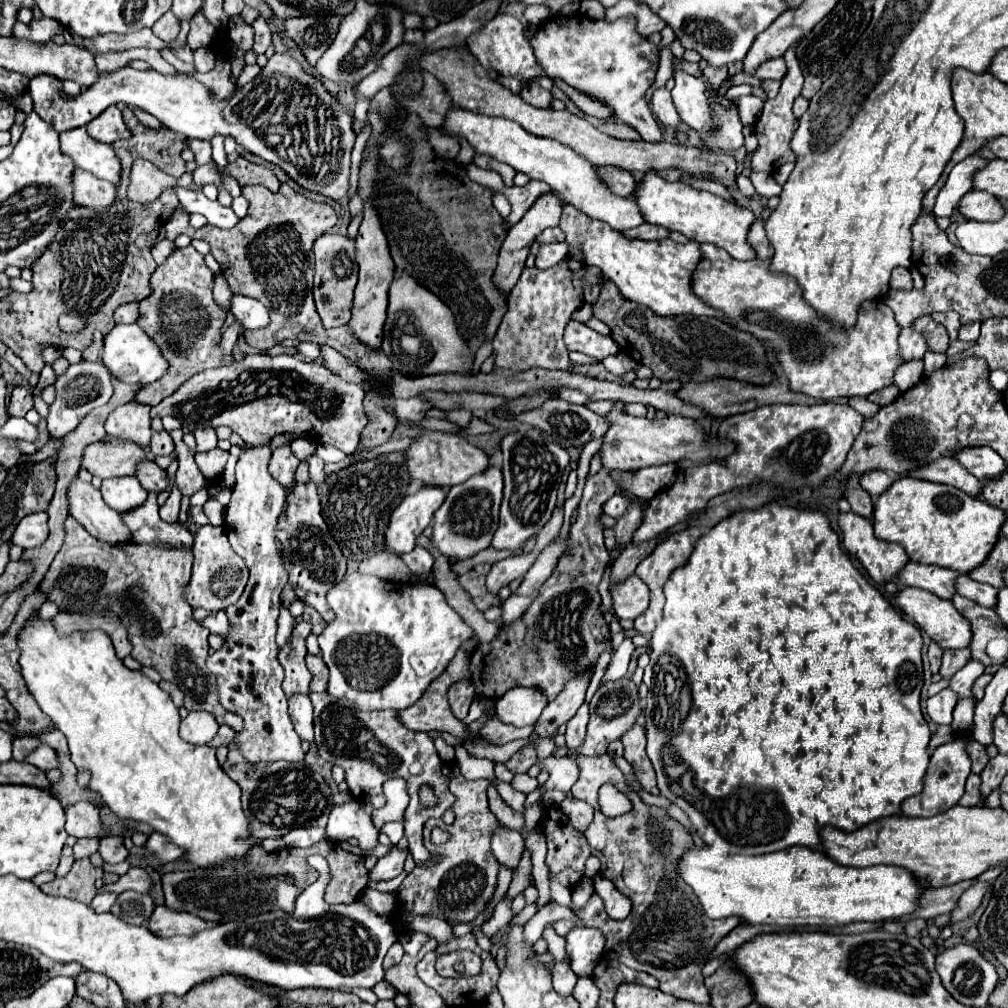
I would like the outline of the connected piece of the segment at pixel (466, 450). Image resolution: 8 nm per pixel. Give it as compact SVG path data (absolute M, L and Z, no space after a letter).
M432 431L416 437L416 441L406 451L406 461L412 479L420 479L424 481L424 485L438 485L438 487L452 487L464 483L472 475L484 473L490 467L490 459L482 449L470 445L460 435L442 433L442 431Z

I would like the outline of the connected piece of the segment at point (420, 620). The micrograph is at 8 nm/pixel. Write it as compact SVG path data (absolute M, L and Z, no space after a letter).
M356 571L330 589L328 605L332 607L336 617L326 623L324 631L318 635L322 659L330 669L326 691L332 697L352 701L360 711L400 711L410 707L446 669L460 643L474 635L474 631L462 621L462 617L446 603L442 591L434 585L412 587Z

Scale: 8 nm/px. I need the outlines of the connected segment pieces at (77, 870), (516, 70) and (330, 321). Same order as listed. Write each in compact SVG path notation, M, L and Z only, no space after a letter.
M88 859L74 861L72 869L64 877L56 877L50 883L44 883L40 889L44 893L56 895L56 897L72 897L82 903L90 903L92 897L96 895L96 879L102 877L102 869L94 867Z
M496 15L492 21L486 23L486 27L466 39L470 51L476 55L476 59L486 67L488 75L502 83L512 93L520 93L522 87L532 81L538 73L542 73L540 65L536 63L536 57L532 53L528 37L532 37L534 31L526 27L522 21L518 21L512 15Z
M320 235L314 241L314 257L316 257L316 271L314 271L314 301L316 311L326 327L340 327L350 321L352 309L352 291L358 281L358 267L354 261L354 239L342 235Z

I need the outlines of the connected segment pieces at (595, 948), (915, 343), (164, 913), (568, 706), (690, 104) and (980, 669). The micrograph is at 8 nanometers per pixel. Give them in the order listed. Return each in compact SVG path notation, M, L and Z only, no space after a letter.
M574 927L565 937L570 967L576 975L590 975L602 957L605 939L598 929Z
M902 329L898 337L898 345L900 345L900 355L905 362L922 359L926 353L924 337L914 329Z
M158 905L148 919L148 931L156 933L158 937L172 937L172 935L194 935L202 929L216 927L212 921L204 921L190 913L178 913L168 909L166 905Z
M588 669L588 673L584 673L584 677L576 677L576 679L568 681L568 685L564 685L562 693L546 705L546 709L542 711L542 715L536 723L538 737L552 737L552 733L578 711L578 707L584 703L584 693L588 689L592 673L594 673L594 669Z
M682 69L674 71L674 89L672 89L672 99L674 105L682 117L684 123L688 123L694 131L704 133L714 127L714 121L710 117L710 107L704 97L704 83Z
M970 659L960 671L956 671L950 681L948 681L948 687L958 695L958 697L970 697L974 699L974 693L972 693L972 685L974 681L984 673L984 665L976 659Z

